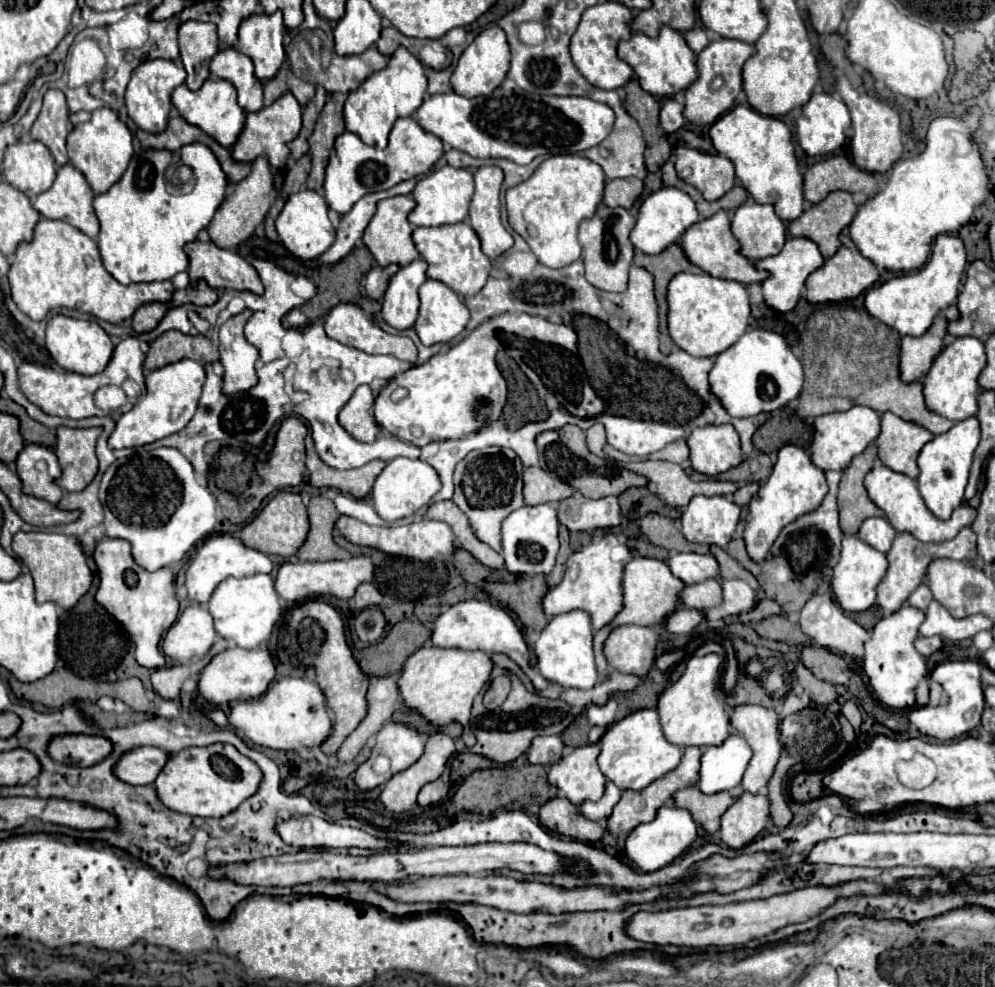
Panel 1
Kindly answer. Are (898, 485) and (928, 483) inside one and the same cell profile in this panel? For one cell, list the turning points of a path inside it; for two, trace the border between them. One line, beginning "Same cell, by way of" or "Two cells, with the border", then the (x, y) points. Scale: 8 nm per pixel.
Two cells, with the border (917, 479), (917, 485), (926, 506), (939, 519), (947, 520), (952, 515), (952, 512), (965, 501)

